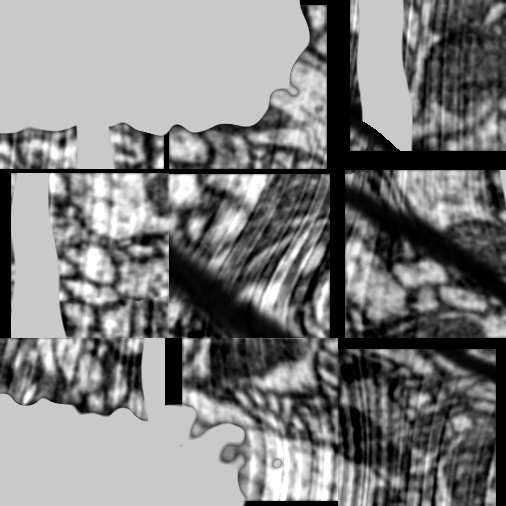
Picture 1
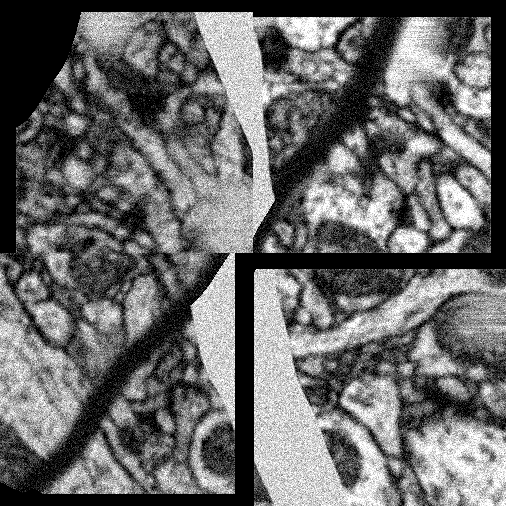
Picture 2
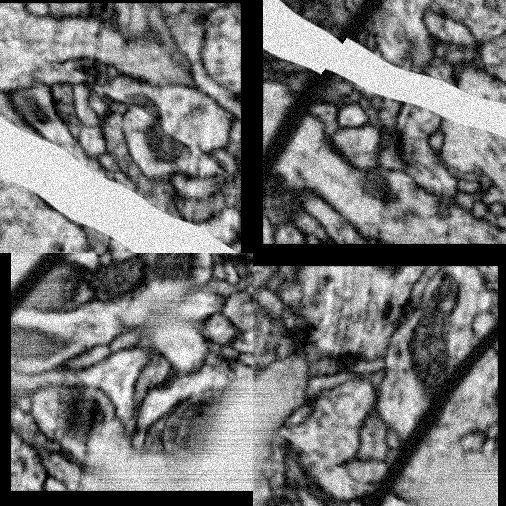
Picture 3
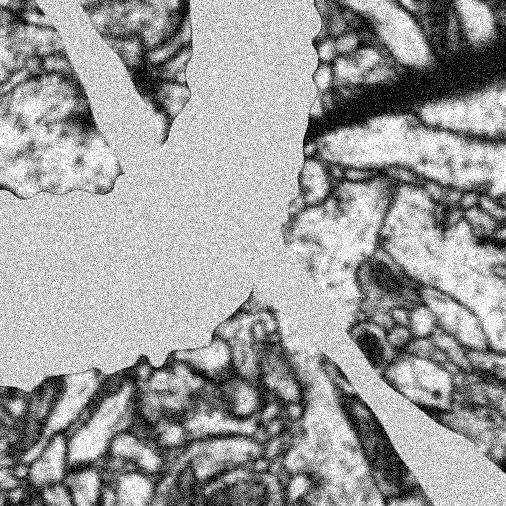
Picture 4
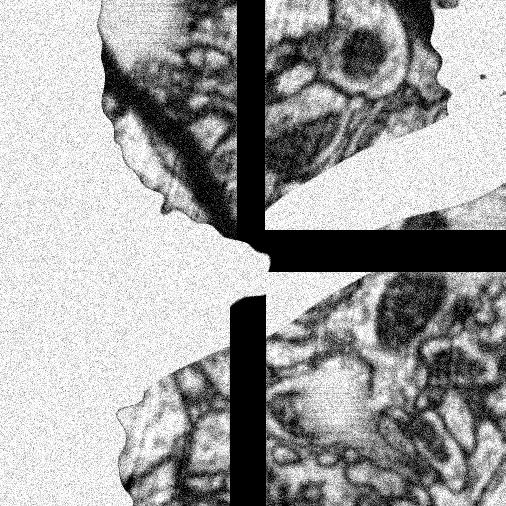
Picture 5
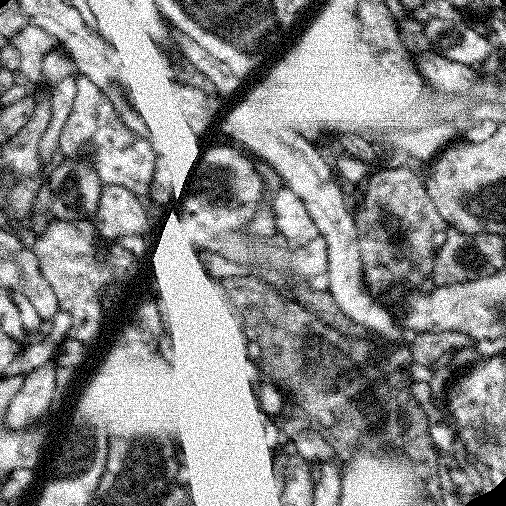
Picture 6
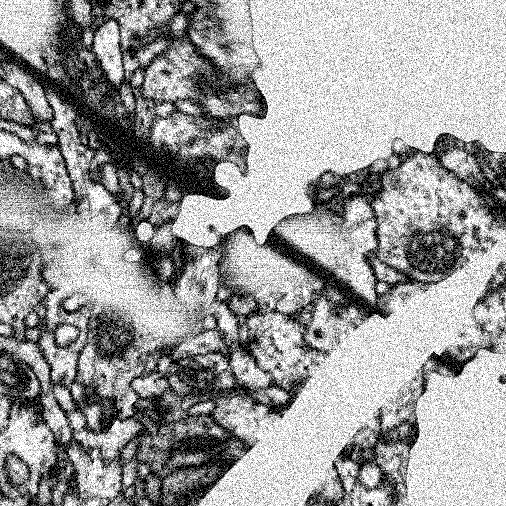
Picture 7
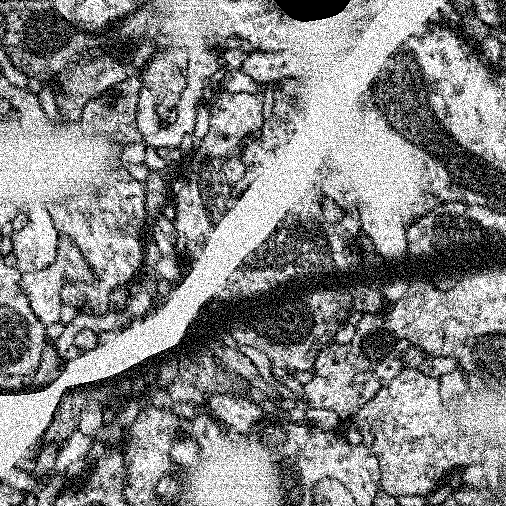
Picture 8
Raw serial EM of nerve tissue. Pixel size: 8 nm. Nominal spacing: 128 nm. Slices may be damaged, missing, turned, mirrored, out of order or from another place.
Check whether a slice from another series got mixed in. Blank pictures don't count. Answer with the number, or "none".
none

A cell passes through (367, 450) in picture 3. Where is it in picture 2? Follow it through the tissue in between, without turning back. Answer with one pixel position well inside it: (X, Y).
(196, 140)

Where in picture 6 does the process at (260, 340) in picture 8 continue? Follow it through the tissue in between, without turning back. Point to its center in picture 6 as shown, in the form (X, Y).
(402, 194)

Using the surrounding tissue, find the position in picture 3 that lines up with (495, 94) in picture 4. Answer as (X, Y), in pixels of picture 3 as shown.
(397, 221)

